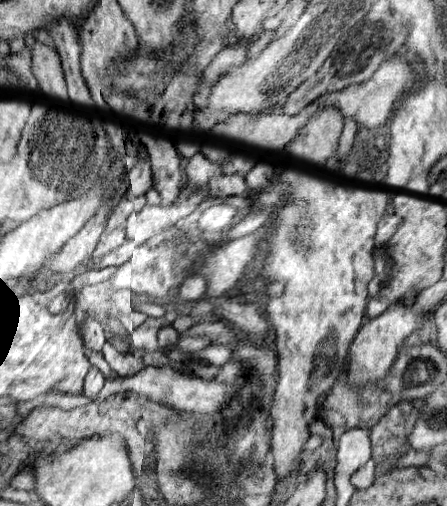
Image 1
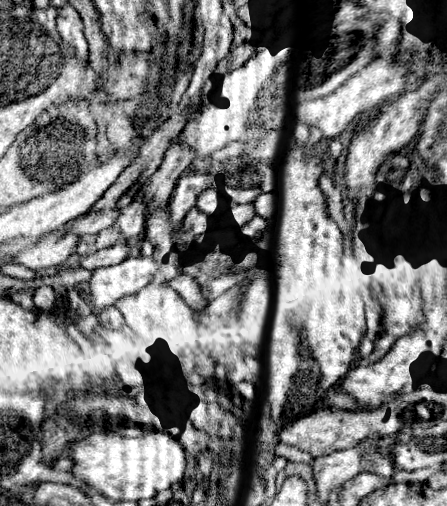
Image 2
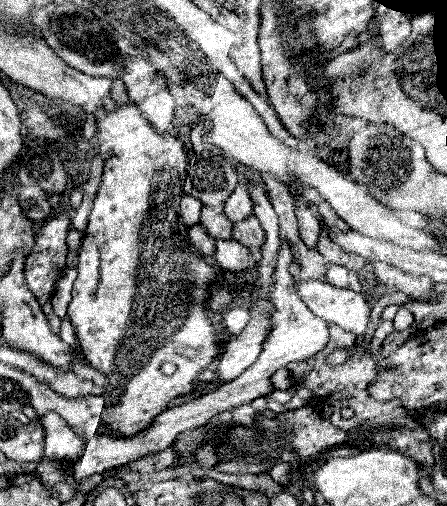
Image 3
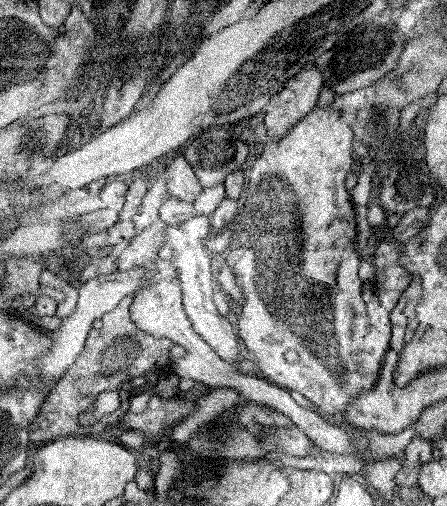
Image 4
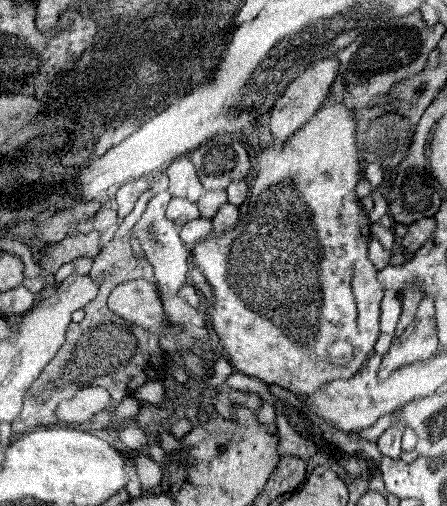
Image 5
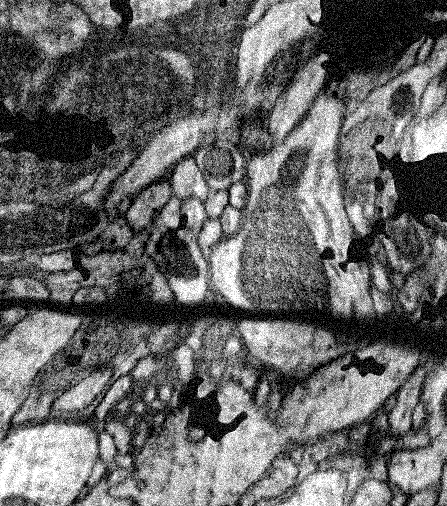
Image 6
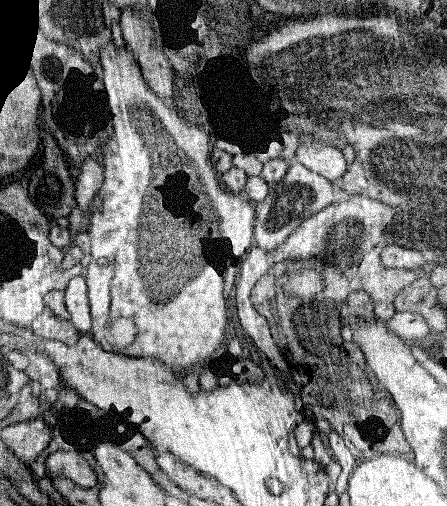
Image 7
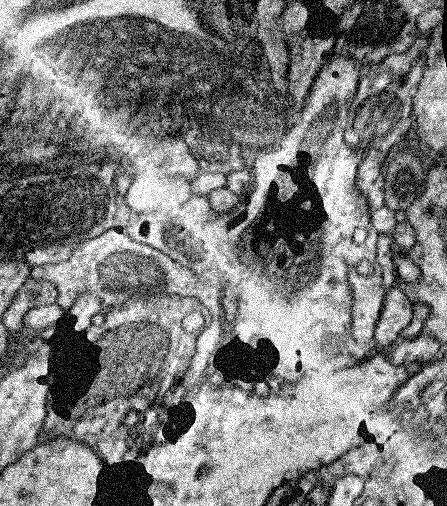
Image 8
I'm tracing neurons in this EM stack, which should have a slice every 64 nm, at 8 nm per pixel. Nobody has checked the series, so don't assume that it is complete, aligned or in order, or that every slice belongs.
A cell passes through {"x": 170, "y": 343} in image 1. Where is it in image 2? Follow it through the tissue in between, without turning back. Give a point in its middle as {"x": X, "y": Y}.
{"x": 203, "y": 365}

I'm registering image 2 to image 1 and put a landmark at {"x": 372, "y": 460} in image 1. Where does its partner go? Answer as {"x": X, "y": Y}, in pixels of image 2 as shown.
{"x": 357, "y": 478}

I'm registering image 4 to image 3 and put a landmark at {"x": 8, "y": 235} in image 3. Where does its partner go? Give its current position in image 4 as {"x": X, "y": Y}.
{"x": 434, "y": 249}

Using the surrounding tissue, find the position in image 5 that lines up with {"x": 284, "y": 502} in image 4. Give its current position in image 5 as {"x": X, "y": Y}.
{"x": 260, "y": 489}

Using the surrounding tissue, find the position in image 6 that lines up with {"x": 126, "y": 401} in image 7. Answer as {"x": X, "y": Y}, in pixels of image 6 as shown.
{"x": 331, "y": 412}

